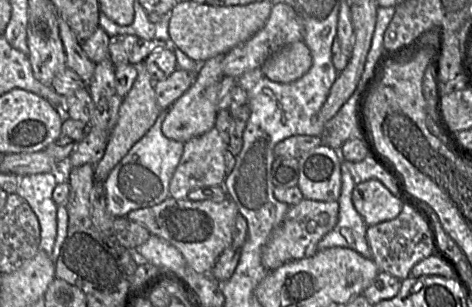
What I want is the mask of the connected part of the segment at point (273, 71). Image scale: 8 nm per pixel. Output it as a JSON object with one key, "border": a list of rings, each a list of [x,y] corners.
{"border":[[[304,41],[289,44],[273,53],[262,65],[265,77],[277,83],[291,83],[311,67],[312,57]]]}

